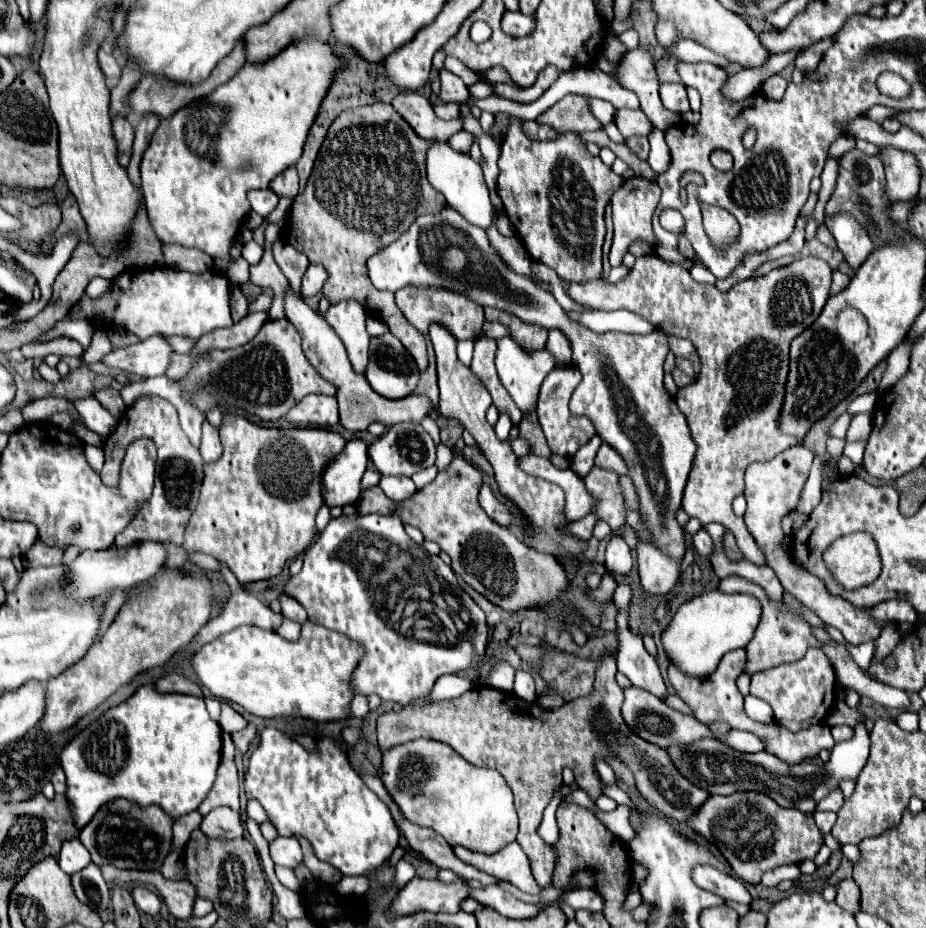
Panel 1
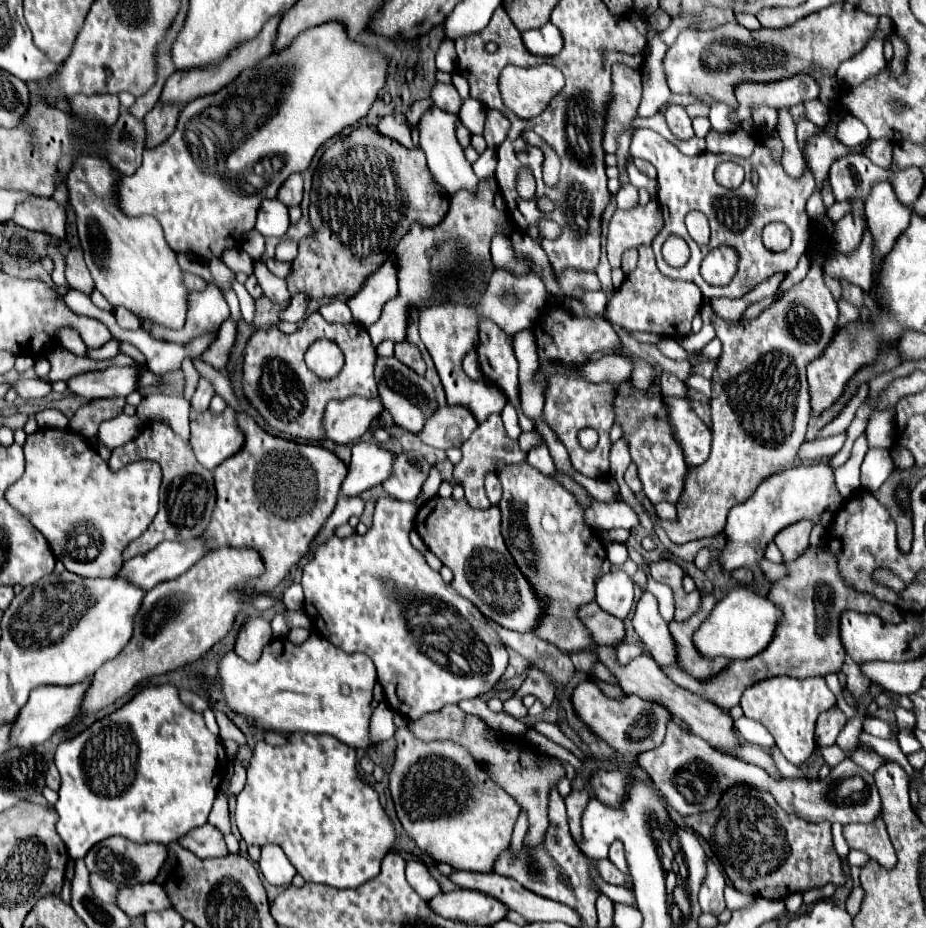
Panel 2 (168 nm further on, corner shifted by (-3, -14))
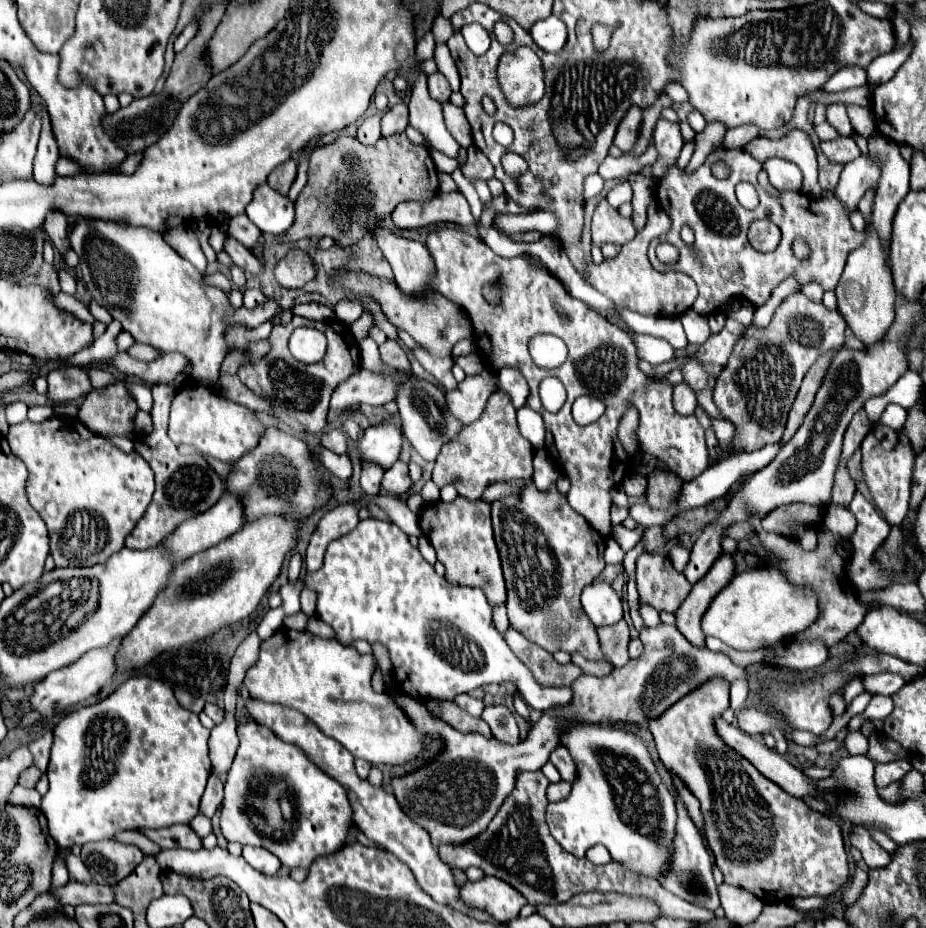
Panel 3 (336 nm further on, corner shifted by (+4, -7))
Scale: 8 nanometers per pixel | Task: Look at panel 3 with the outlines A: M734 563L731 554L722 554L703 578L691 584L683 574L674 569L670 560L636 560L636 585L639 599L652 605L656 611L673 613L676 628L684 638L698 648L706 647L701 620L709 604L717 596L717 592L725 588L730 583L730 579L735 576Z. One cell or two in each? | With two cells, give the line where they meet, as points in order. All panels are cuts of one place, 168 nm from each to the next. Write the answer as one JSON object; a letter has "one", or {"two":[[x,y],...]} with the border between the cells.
{"A":{"two":[[693,584],[690,591],[675,610],[675,613]]}}

